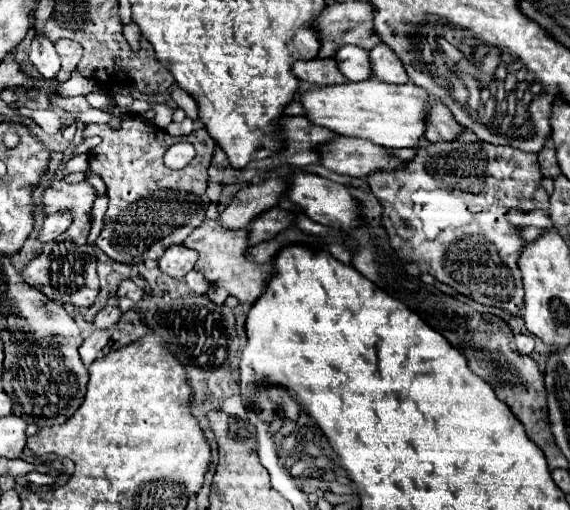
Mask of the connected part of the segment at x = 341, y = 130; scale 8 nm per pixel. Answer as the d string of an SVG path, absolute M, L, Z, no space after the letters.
M368 79L362 83L346 83L338 87L324 87L302 95L306 117L314 125L326 127L336 135L368 139L386 149L418 147L418 141L426 133L430 101L432 95L422 87L414 85L412 81L404 85L390 85L378 79Z

